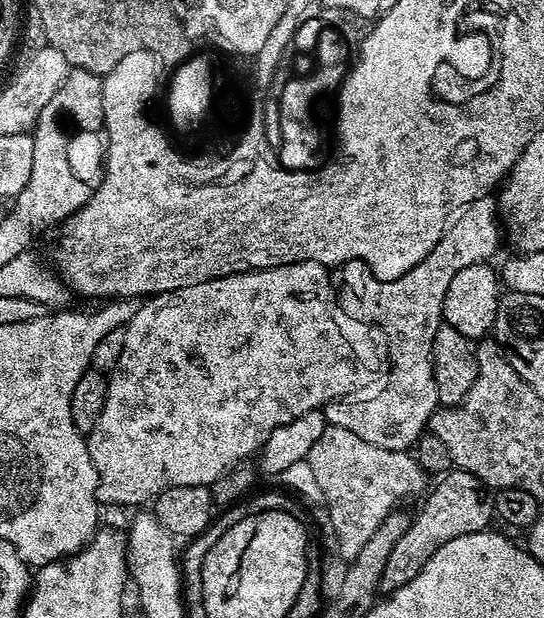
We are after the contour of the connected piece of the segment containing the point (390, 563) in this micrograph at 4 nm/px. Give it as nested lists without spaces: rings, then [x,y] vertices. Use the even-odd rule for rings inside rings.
[[[452,468],[437,482],[440,483],[433,490],[431,487],[427,491],[420,511],[411,515],[406,532],[398,536],[398,544],[394,544],[390,556],[386,556],[384,578],[380,582],[381,591],[391,592],[414,580],[414,576],[422,572],[426,560],[430,560],[430,556],[434,556],[434,552],[438,552],[442,544],[450,544],[450,540],[458,540],[458,536],[470,536],[493,525],[493,499],[484,498],[486,488],[473,474]]]

